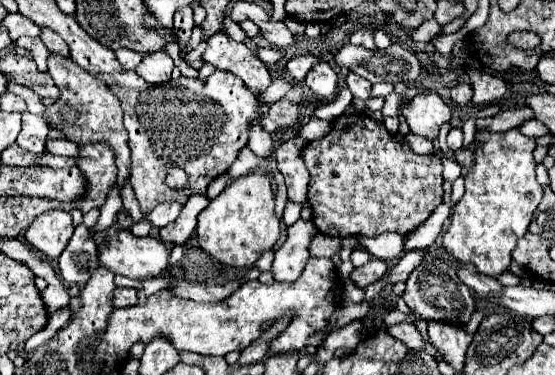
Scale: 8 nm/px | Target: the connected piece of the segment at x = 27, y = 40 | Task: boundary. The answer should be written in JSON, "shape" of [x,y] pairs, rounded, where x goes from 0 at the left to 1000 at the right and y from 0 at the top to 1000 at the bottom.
{"shape":[[[36,99],[29,107],[29,120],[54,136],[68,184],[76,192],[85,192],[88,139],[70,99]]]}

